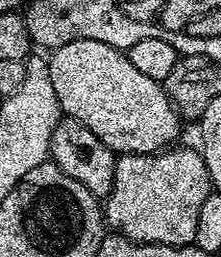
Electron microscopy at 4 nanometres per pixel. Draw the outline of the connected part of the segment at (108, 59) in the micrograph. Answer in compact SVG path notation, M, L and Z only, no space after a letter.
M84 38L52 51L48 61L62 115L79 120L118 155L155 154L180 139L183 119L165 94L164 85L137 71L128 53Z

